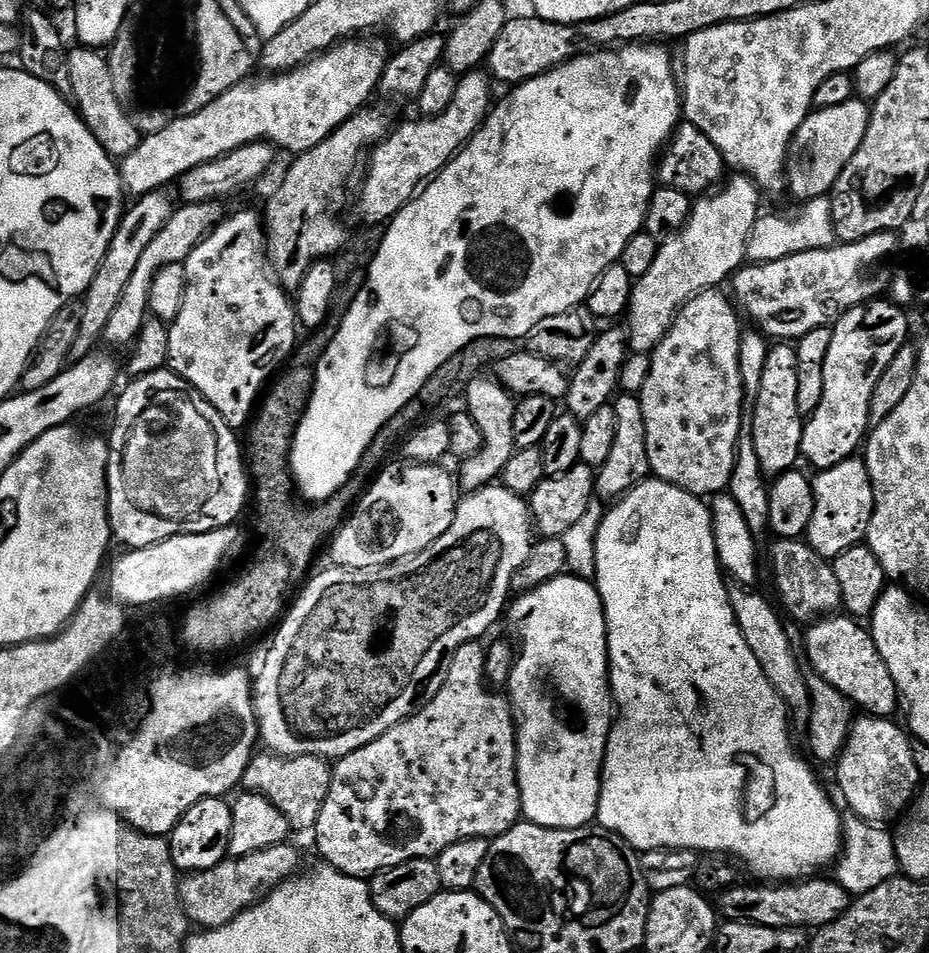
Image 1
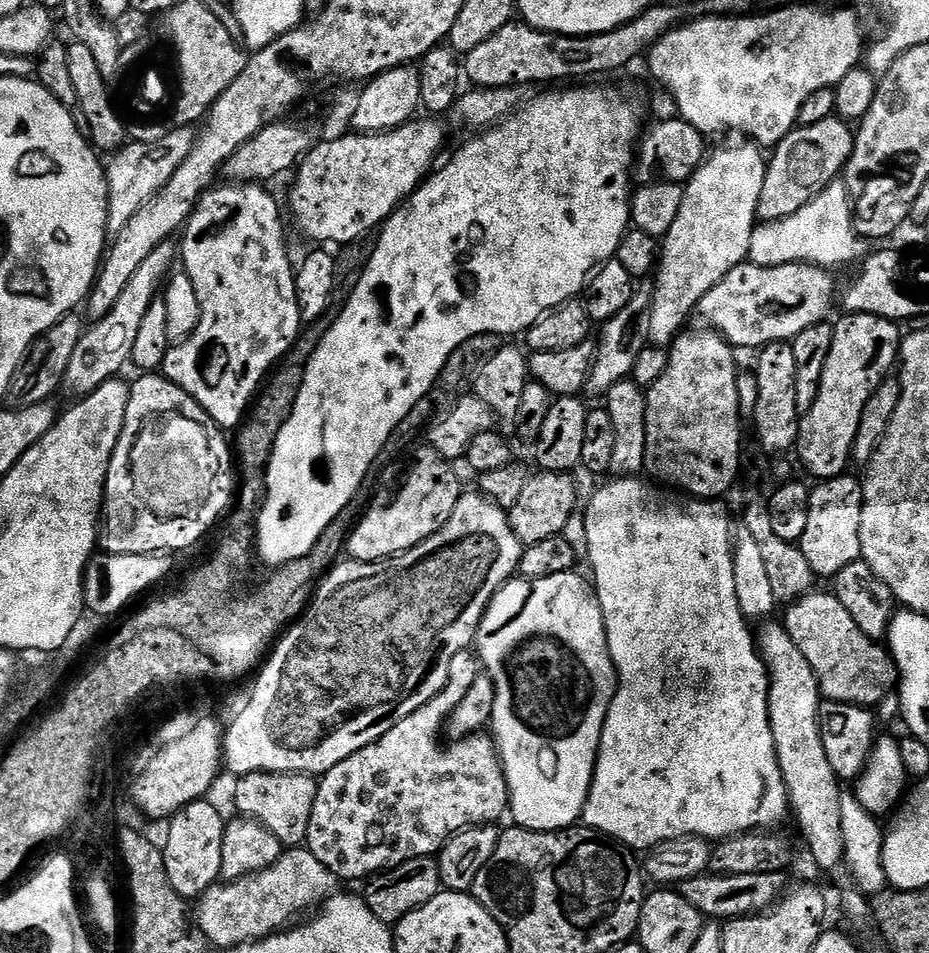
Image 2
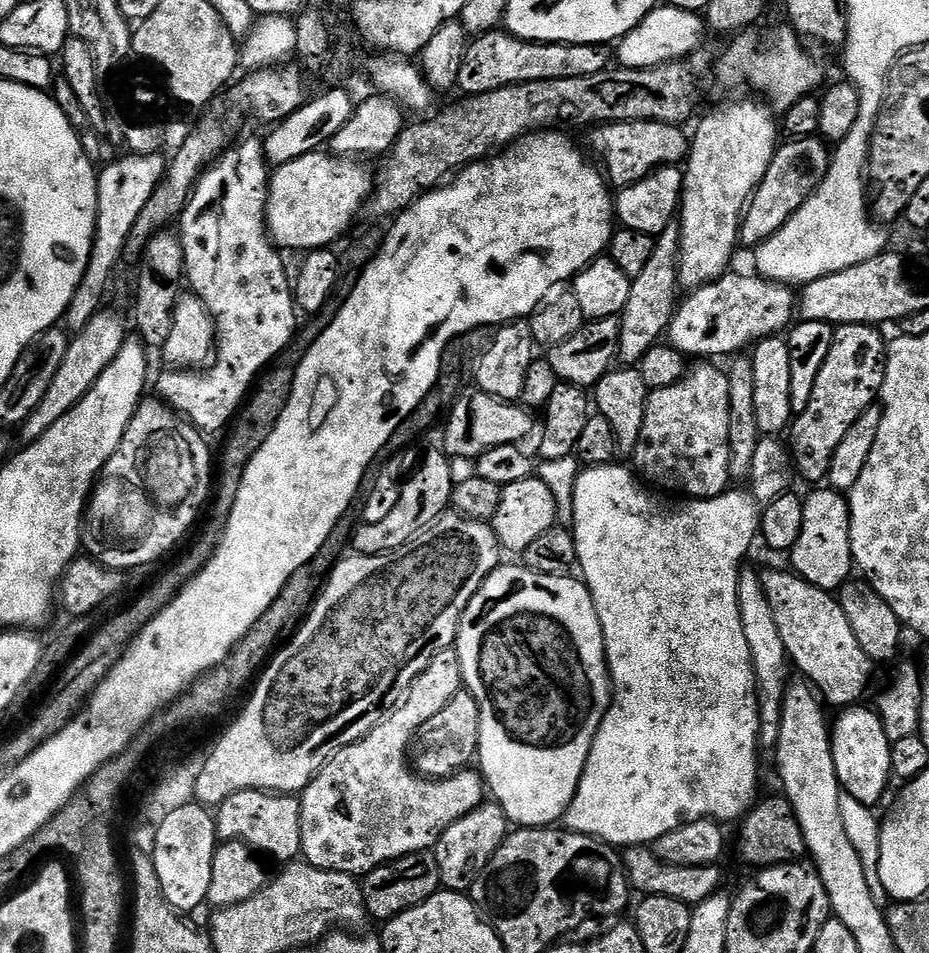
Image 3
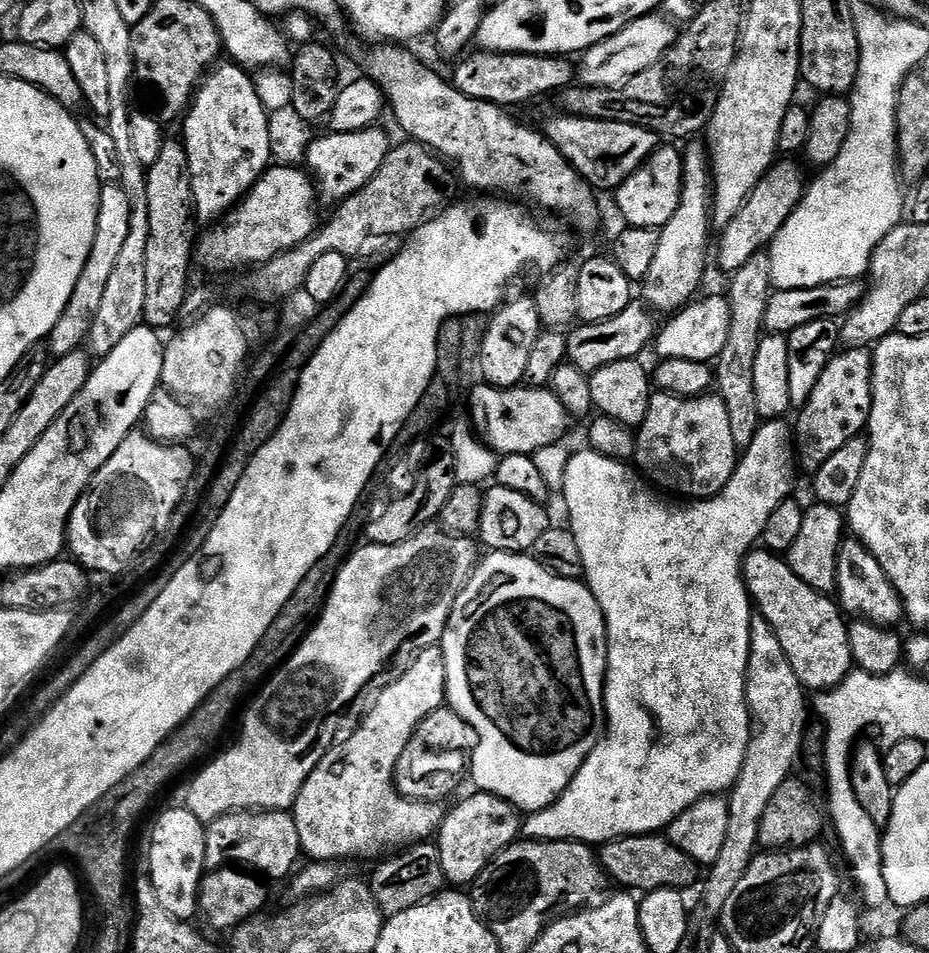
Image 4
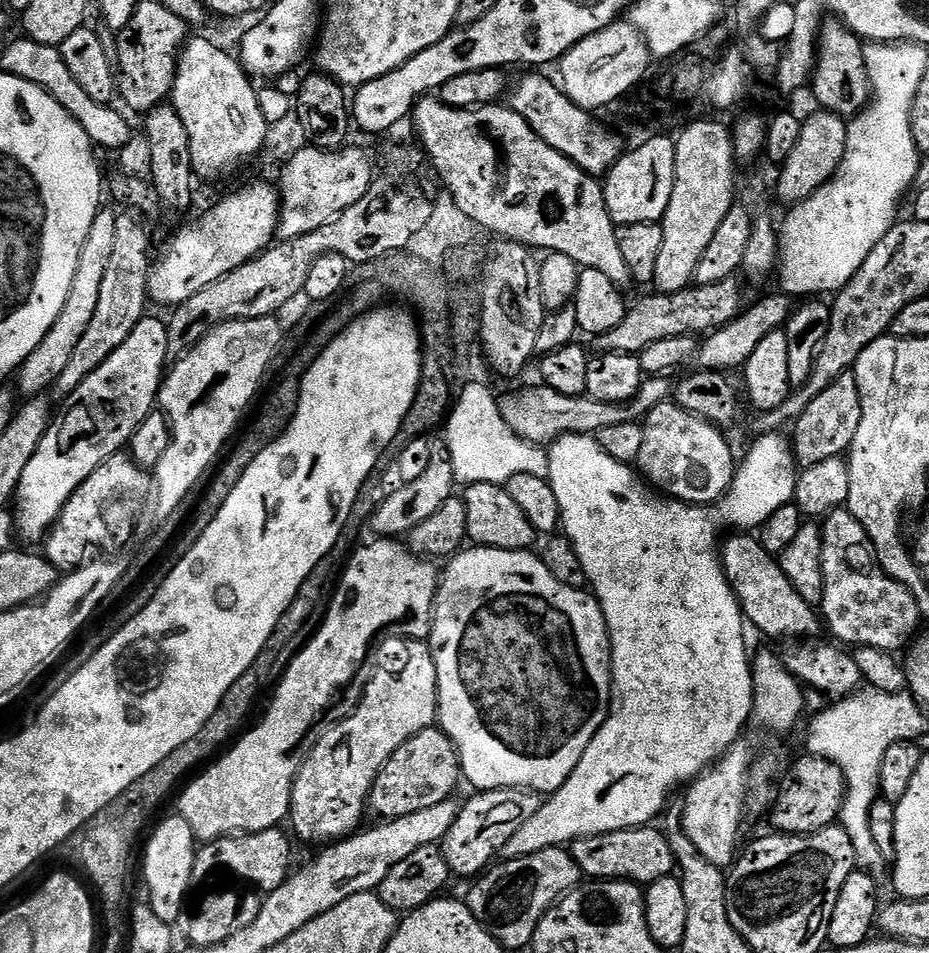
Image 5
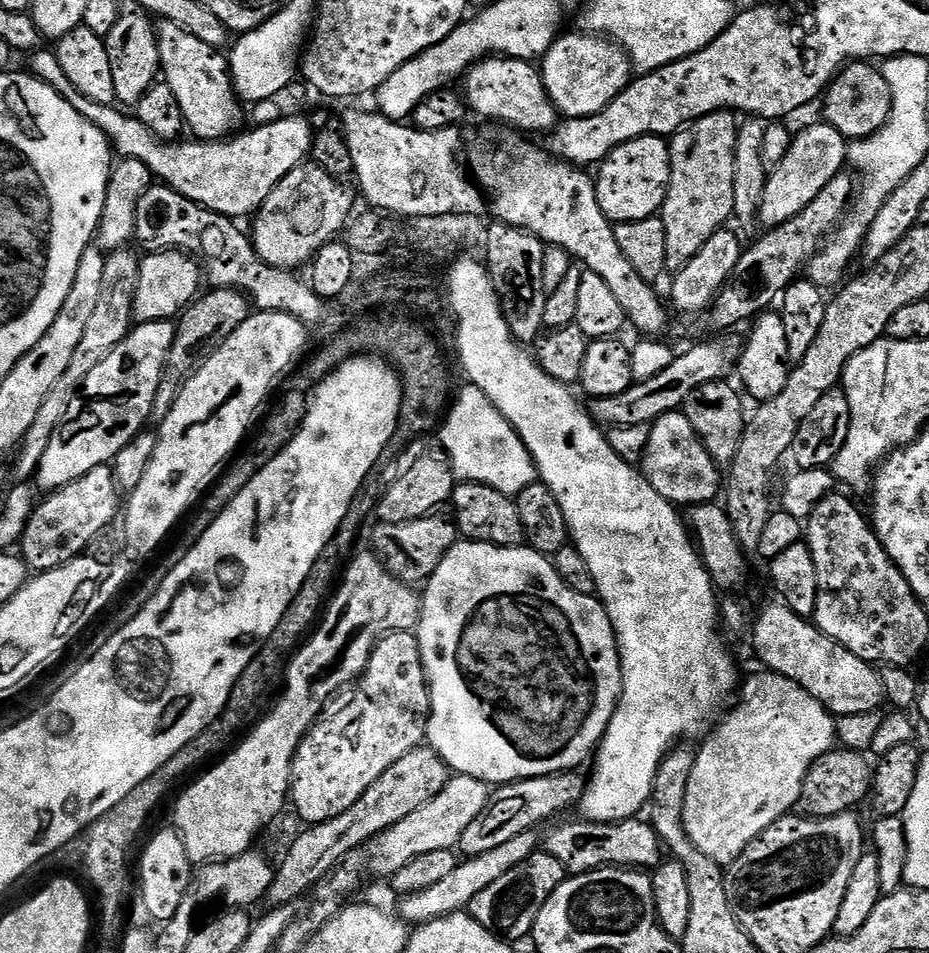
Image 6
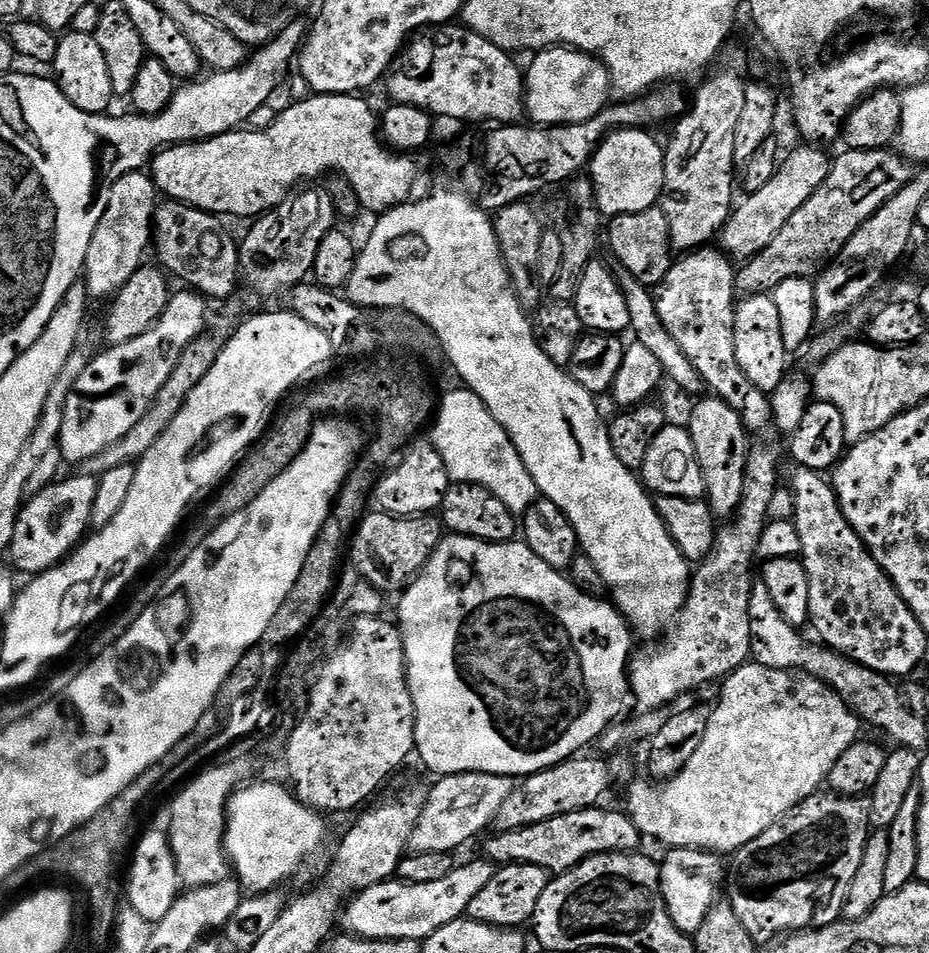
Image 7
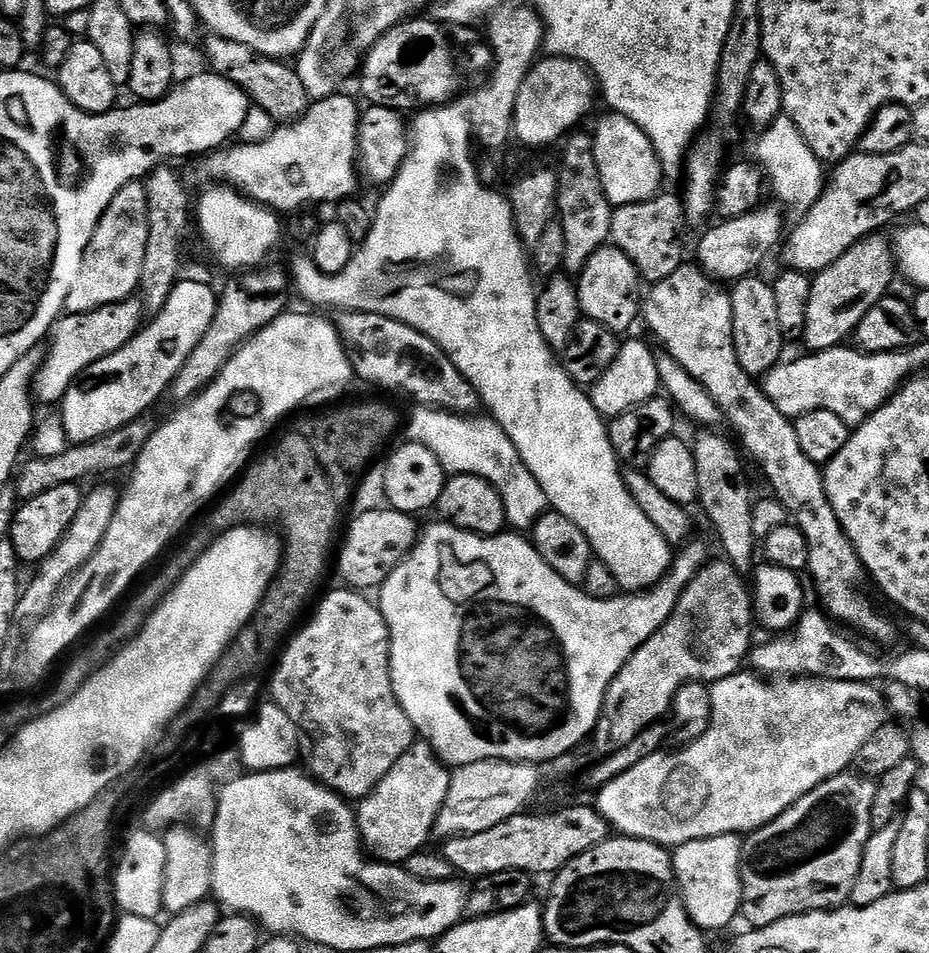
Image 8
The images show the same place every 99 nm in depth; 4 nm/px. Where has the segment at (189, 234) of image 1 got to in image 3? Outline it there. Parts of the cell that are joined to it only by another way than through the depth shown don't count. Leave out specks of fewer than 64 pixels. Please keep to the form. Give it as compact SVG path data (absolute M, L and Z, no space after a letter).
M101 310L80 332L71 337L66 358L62 358L62 366L58 366L58 374L54 374L54 382L50 382L50 390L46 398L30 414L30 418L25 420L19 429L18 435L24 439L24 442L31 442L42 438L58 418L62 418L69 412L82 397L88 393L98 382L98 378L118 358L126 339L124 333L124 320L116 312Z

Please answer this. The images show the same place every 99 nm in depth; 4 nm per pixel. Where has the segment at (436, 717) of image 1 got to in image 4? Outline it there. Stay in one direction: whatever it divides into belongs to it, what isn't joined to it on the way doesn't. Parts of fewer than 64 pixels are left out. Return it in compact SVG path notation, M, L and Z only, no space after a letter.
M438 646L417 652L411 657L409 664L412 665L401 676L399 673L395 679L385 684L375 697L376 705L367 709L358 727L351 729L346 738L333 744L322 762L314 766L296 803L292 805L290 811L298 826L300 851L305 857L308 856L309 861L341 862L340 860L360 860L363 856L383 857L393 850L431 841L439 833L440 824L446 815L445 809L436 802L410 800L407 796L402 796L396 789L394 777L400 752L406 750L420 723L445 707L446 666L442 650Z

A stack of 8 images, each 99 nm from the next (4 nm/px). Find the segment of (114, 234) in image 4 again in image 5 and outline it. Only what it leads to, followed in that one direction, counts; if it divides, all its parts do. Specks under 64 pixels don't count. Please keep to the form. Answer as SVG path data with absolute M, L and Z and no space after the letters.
M108 206L101 207L97 212L94 226L90 226L90 234L86 234L86 242L78 258L78 270L74 270L74 282L70 282L70 294L66 294L66 306L62 306L62 314L54 318L54 326L50 326L46 338L42 338L40 345L25 358L18 369L21 388L19 391L24 391L25 397L31 398L47 393L55 385L62 370L66 370L66 365L70 363L70 357L74 354L78 341L82 339L82 334L86 334L87 328L90 327L102 291L102 278L106 275L106 265L109 264L113 251L116 218L117 213L111 212Z

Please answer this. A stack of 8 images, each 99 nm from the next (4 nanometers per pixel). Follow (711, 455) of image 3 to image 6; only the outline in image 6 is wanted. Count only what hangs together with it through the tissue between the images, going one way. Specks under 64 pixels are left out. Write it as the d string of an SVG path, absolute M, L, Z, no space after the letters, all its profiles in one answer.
M680 410L662 414L662 418L658 418L650 425L650 442L646 442L642 474L650 482L650 486L654 486L654 490L658 490L658 494L662 498L666 498L677 506L706 504L715 501L722 492L721 469L714 462L714 458L710 458L706 446L694 430L694 426L690 426L690 418L686 418L683 411Z

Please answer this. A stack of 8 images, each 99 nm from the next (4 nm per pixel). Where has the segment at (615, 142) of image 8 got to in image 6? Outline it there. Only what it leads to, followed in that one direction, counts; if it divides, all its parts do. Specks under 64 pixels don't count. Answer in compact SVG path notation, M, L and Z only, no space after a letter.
M663 136L634 138L614 149L599 165L597 172L600 173L594 176L598 206L602 206L602 214L613 225L638 222L657 215L663 209L672 173L669 147L669 141Z

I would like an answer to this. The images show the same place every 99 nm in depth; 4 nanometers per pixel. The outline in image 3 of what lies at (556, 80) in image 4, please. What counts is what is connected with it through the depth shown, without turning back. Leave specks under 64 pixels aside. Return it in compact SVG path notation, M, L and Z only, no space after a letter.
M507 30L486 32L469 43L462 71L458 73L458 88L461 93L477 96L511 84L586 78L609 67L608 51L598 44L539 44L533 40L519 40Z

